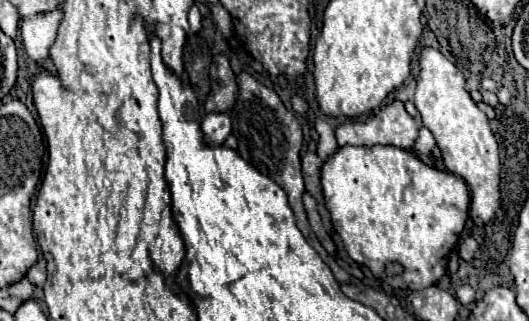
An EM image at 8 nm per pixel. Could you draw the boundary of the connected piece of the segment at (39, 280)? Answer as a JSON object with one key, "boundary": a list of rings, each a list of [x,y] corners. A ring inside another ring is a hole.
{"boundary":[[[38,259],[35,267],[27,273],[27,279],[33,283],[35,287],[42,288],[45,284],[45,259]]]}

